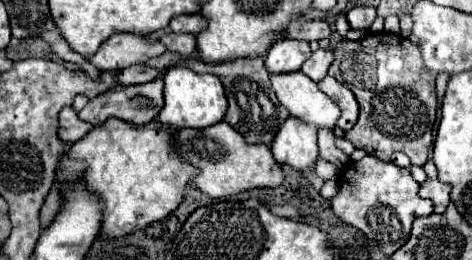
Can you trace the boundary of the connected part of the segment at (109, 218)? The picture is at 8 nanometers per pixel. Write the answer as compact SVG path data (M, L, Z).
M110 118L70 146L68 158L88 164L80 178L82 186L102 204L100 238L118 238L142 230L166 218L182 202L184 186L196 174L196 168L180 162L170 148L168 132L172 130L156 130L154 122L134 128L128 122Z

